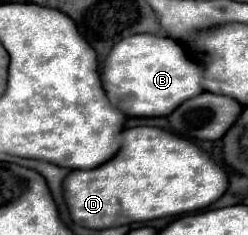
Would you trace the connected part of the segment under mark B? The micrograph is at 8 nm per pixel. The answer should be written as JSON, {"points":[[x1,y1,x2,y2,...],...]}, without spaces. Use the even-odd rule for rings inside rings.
{"points":[[131,35,121,39,107,55,101,83,109,101,127,117,167,117,183,101,203,93,203,67,185,57,183,47,171,37]]}

